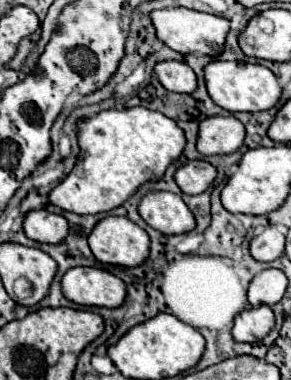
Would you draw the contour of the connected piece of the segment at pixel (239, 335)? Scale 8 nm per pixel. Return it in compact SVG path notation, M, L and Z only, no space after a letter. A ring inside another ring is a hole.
M269 306L249 308L235 316L233 338L237 342L263 340L263 336L267 336L267 332L271 332L273 326L275 326L275 314Z

